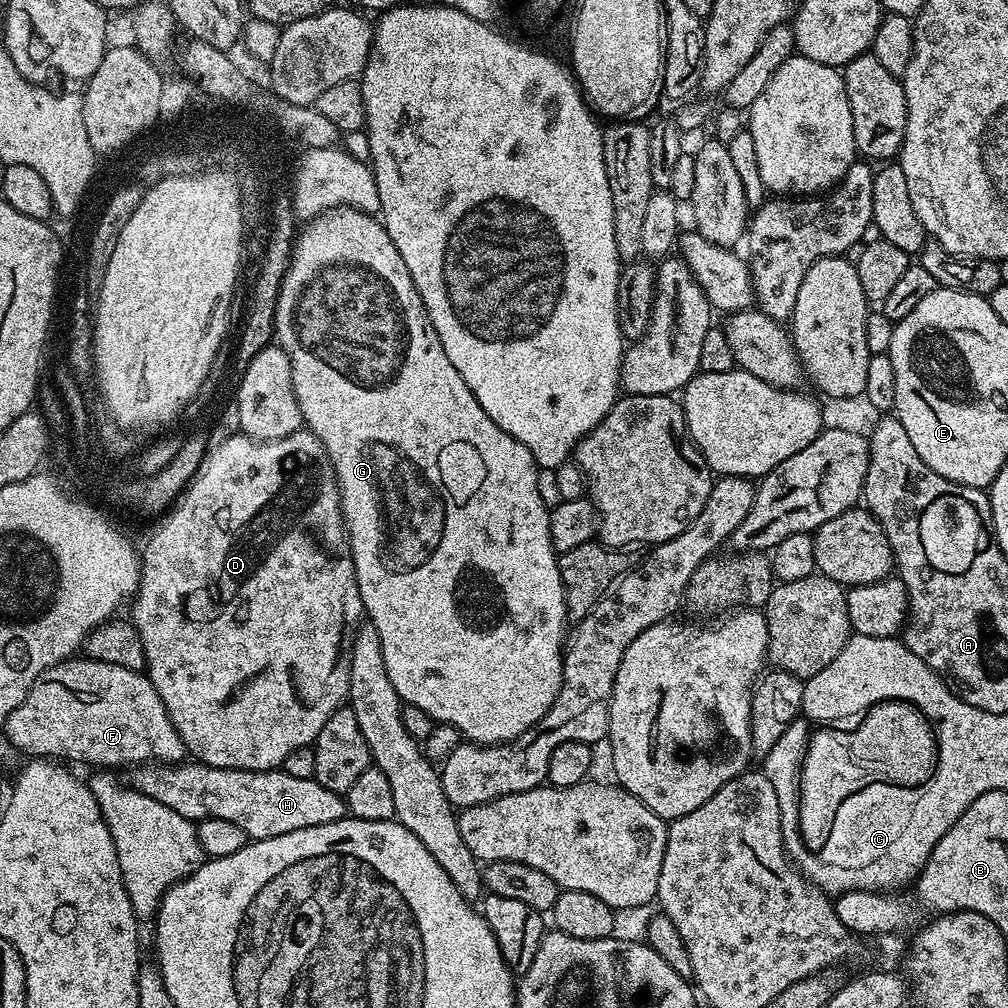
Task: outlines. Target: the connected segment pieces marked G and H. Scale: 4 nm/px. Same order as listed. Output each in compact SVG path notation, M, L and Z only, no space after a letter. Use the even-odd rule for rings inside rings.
M332 208L299 229L292 246L291 264L278 290L273 326L275 343L292 363L294 394L307 431L322 442L334 466L358 594L362 598L367 623L378 630L386 674L390 674L394 690L404 704L418 706L434 722L440 723L441 720L457 728L465 741L490 745L518 739L536 726L550 710L554 698L558 698L564 669L562 649L566 643L568 611L564 605L560 562L551 544L550 510L538 494L538 461L526 446L522 446L522 442L506 434L506 430L502 430L502 426L495 424L490 414L478 406L478 398L470 394L466 382L462 382L462 374L458 374L450 358L446 358L446 350L442 350L442 342L414 286L414 278L410 278L402 254L398 254L390 234L375 215L358 208Z
M149 762L135 765L127 773L127 787L134 791L149 795L165 806L170 806L175 813L193 822L223 818L226 822L234 822L234 826L242 826L249 841L278 838L278 834L290 834L290 830L306 830L306 826L326 826L330 822L338 822L348 816L345 797L334 790L326 790L315 778L294 778L283 770L271 772L251 772L241 768L215 768L199 762L181 762L178 764L158 764Z

